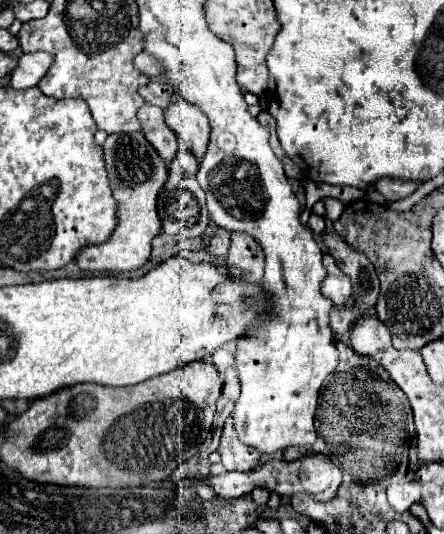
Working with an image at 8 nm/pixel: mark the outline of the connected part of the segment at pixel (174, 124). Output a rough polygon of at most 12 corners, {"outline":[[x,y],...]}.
{"outline":[[179,94],[165,110],[181,146],[205,156],[211,128]]}

